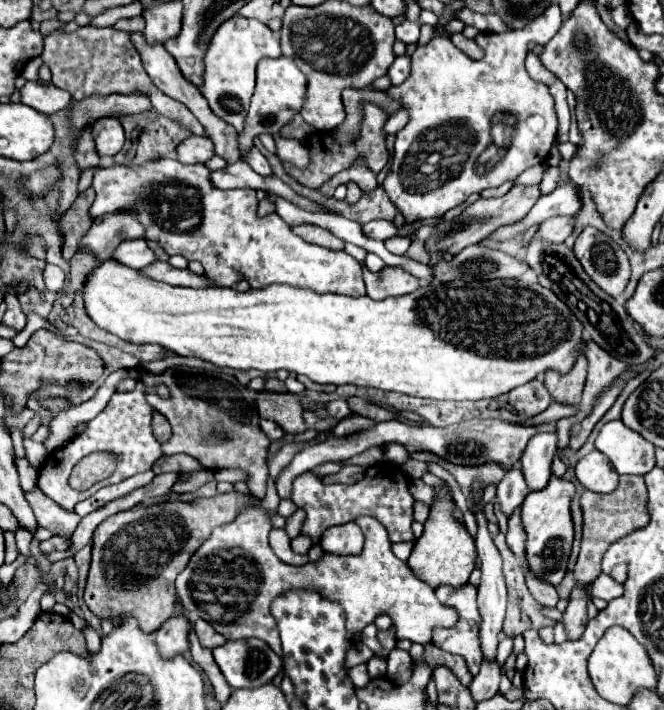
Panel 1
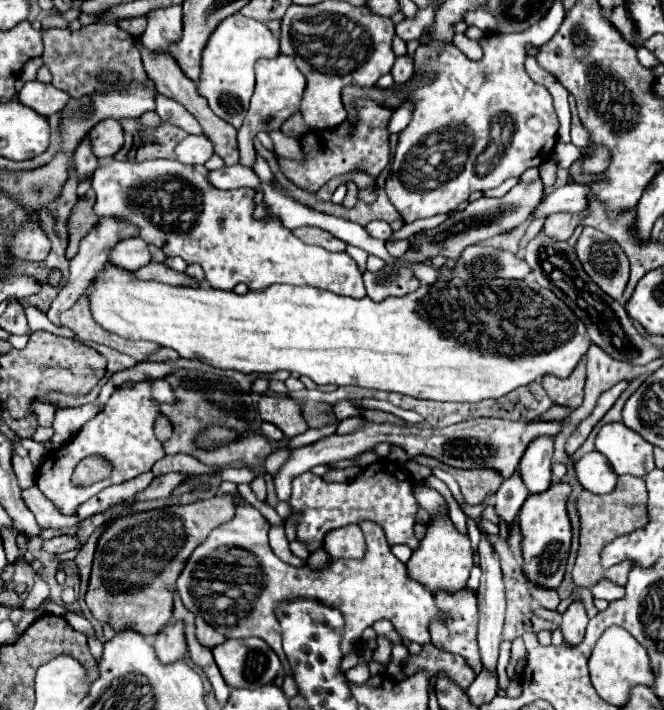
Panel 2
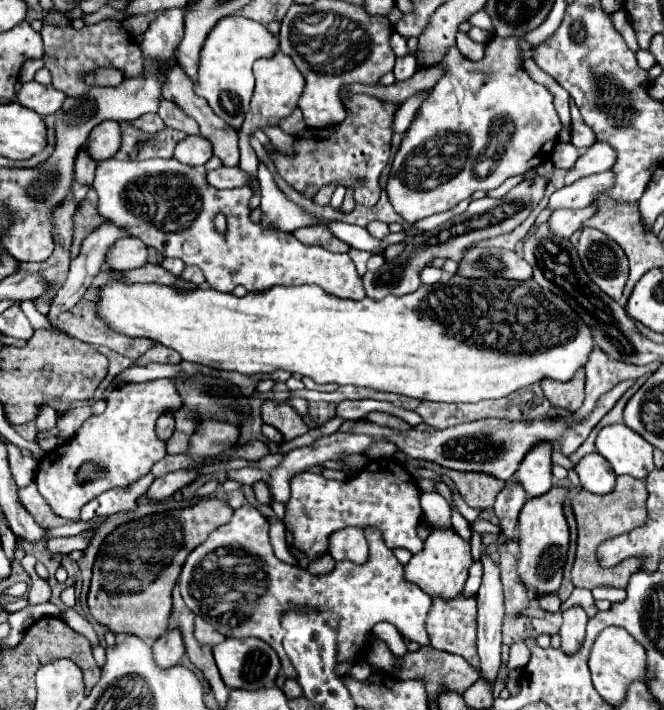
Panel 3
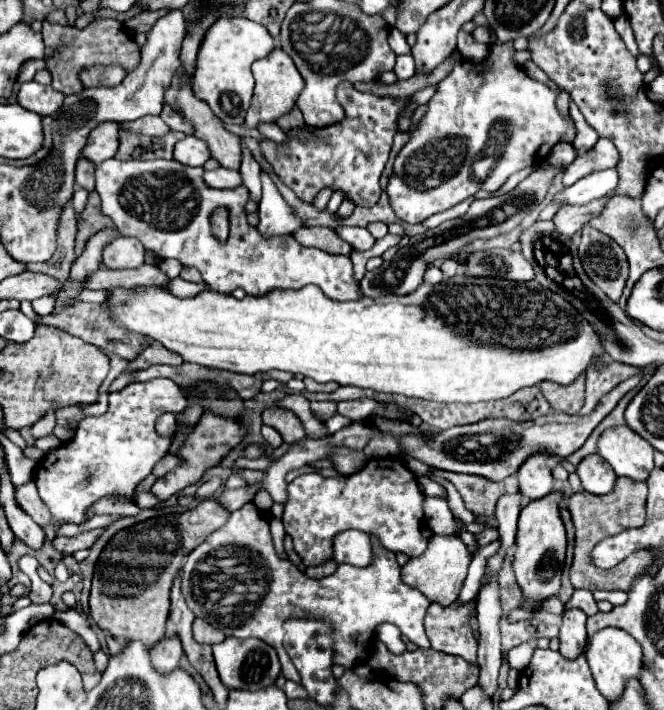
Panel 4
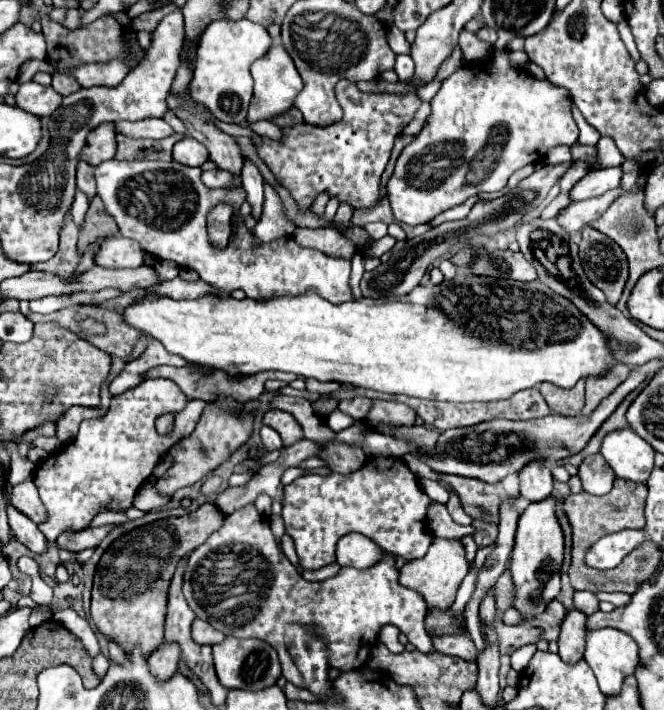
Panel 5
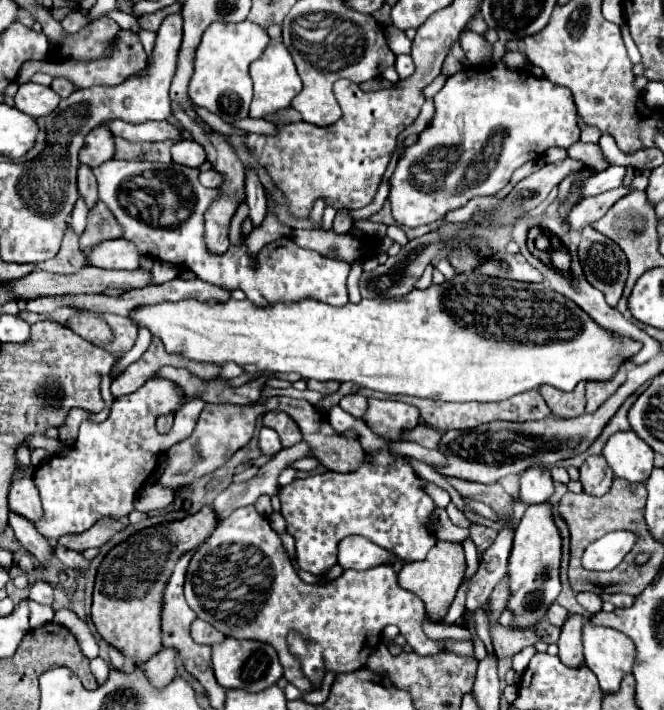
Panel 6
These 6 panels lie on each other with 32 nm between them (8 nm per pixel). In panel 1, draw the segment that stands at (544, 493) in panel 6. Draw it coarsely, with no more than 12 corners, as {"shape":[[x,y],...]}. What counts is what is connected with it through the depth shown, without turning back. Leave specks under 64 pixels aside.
{"shape":[[556,432],[530,438],[520,468],[530,490],[542,490],[552,476]]}

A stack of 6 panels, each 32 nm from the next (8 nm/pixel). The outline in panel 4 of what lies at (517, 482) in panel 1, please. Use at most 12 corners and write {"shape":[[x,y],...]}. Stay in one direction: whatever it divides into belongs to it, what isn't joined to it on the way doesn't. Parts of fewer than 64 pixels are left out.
{"shape":[[502,494],[496,502],[500,550],[488,558],[500,570],[516,538],[522,494]]}

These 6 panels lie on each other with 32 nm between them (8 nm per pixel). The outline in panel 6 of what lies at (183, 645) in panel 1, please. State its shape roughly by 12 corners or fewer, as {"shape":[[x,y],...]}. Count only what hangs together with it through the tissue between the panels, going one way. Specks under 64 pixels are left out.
{"shape":[[162,648],[146,664],[156,688],[176,676],[176,650]]}

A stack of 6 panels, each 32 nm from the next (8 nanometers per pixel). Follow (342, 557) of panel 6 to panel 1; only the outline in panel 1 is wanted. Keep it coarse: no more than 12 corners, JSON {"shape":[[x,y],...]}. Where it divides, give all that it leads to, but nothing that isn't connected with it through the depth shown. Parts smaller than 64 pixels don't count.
{"shape":[[354,522],[330,526],[320,544],[332,554],[358,554],[364,534]]}

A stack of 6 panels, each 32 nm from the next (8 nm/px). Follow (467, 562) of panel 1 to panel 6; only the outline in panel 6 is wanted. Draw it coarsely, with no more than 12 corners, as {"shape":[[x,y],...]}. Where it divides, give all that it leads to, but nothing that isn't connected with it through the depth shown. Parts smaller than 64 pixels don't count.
{"shape":[[438,540],[398,584],[440,618],[466,574],[462,544]]}

